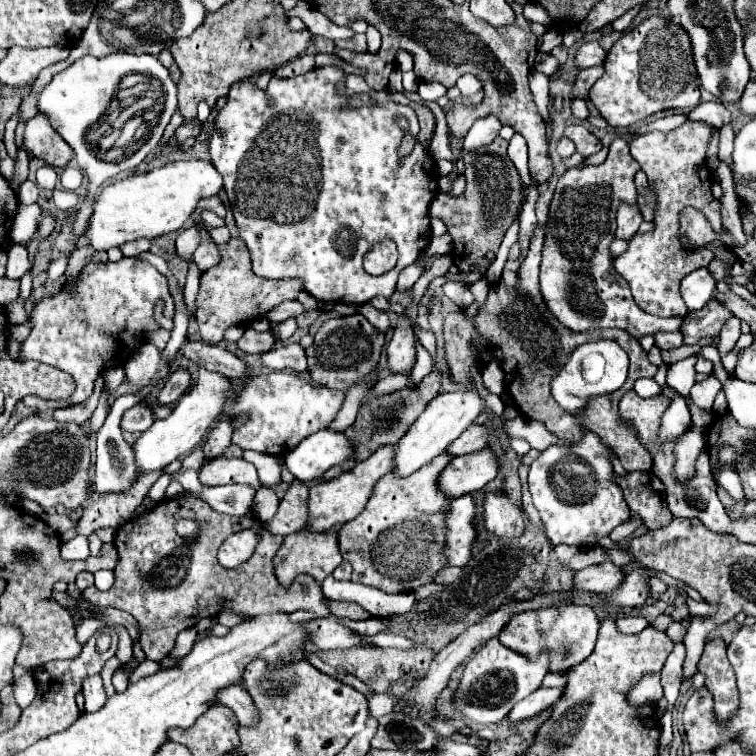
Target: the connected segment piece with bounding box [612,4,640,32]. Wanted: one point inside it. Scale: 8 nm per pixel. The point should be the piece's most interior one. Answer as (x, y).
(623, 22)

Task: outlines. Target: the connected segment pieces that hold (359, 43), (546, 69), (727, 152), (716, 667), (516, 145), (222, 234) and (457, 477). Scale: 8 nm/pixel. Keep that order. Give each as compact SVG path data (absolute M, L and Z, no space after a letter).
M356 34L350 40L336 40L334 42L338 48L348 48L354 52L366 52L366 36L364 34Z
M538 54L536 56L536 70L538 72L542 72L546 76L552 76L558 68L560 68L560 62L552 54Z
M730 124L722 126L720 130L720 146L718 146L718 160L726 162L732 170L732 150L734 150L734 130Z
M714 638L706 644L698 670L706 674L706 686L714 694L714 710L718 720L726 720L738 710L738 688L734 668L726 658L726 644L720 638Z
M514 134L514 138L510 140L510 146L508 146L508 158L512 160L512 164L520 170L520 180L523 186L523 199L522 205L526 202L529 185L530 185L530 172L528 168L528 150L526 150L526 142L522 140L520 134Z
M198 220L198 224L200 224L202 228L206 228L206 232L212 236L212 240L214 240L218 246L222 246L222 244L226 244L226 242L230 240L230 232L228 232L228 228L226 228L226 226L212 228L212 226L206 226L202 220Z
M490 448L472 452L468 456L452 458L440 472L438 490L444 496L458 498L484 488L498 474L498 462Z

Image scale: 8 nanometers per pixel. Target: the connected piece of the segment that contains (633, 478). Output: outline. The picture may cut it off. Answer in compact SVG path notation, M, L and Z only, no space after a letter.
M628 472L624 476L614 474L614 480L624 492L630 516L640 516L642 526L656 530L670 524L672 512L666 508L664 485L653 472Z

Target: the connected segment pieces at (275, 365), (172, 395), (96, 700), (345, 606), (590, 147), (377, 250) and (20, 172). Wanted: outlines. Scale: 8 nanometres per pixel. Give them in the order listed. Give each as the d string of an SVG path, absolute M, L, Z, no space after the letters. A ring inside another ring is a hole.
M298 344L292 346L276 346L270 352L260 354L260 360L266 368L270 370L294 370L294 372L306 372L306 356L304 356L304 348L300 348Z
M182 368L174 370L168 376L168 380L164 382L164 388L158 394L158 402L160 404L172 404L172 402L176 402L190 388L190 380L192 378L190 378L188 370L182 370Z
M90 676L86 680L82 680L82 694L84 694L84 710L86 712L96 712L104 706L106 702L106 692L102 686L102 678L100 676Z
M328 598L324 602L330 608L330 612L334 616L338 616L338 618L350 618L350 620L366 620L366 618L370 618L370 614L362 606L358 606L354 602L346 602L346 600L334 602L334 600L328 600Z
M580 124L568 126L566 132L564 132L564 136L570 138L576 144L576 152L580 152L582 156L592 156L598 150L602 150L602 142L588 128L584 128Z
M382 240L370 248L364 256L364 268L370 274L384 274L396 266L396 244L390 240Z
M18 150L16 172L14 172L14 176L12 176L12 180L10 180L10 182L20 184L20 182L24 182L24 180L26 180L26 176L28 176L28 156L26 156L26 152L24 152L24 150Z

